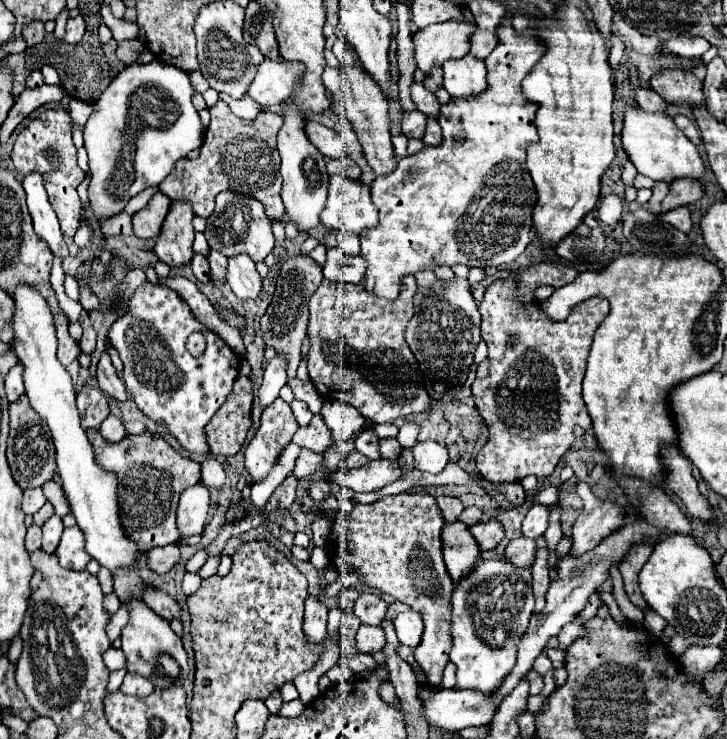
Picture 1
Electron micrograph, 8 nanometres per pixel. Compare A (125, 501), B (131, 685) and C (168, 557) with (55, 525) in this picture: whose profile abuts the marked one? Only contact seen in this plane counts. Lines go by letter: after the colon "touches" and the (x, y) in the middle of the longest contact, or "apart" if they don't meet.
A: apart
B: apart
C: apart

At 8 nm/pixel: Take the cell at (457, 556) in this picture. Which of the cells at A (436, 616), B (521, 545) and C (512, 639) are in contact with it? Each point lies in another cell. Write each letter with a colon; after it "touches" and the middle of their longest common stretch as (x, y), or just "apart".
A: touches (443, 557)
B: apart
C: touches (468, 573)

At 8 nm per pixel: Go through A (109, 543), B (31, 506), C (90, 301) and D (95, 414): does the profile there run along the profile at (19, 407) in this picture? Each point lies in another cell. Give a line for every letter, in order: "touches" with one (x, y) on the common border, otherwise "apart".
A: touches (47, 427)
B: touches (33, 487)
C: apart
D: apart

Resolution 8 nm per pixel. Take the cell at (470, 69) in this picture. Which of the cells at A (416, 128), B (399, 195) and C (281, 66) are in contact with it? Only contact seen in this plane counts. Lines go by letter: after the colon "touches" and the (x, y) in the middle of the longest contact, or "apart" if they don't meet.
A: apart
B: touches (481, 92)
C: apart

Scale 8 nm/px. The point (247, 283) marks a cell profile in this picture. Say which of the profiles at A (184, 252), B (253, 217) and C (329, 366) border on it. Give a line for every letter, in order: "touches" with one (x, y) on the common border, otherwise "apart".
A: apart
B: touches (244, 254)
C: apart

